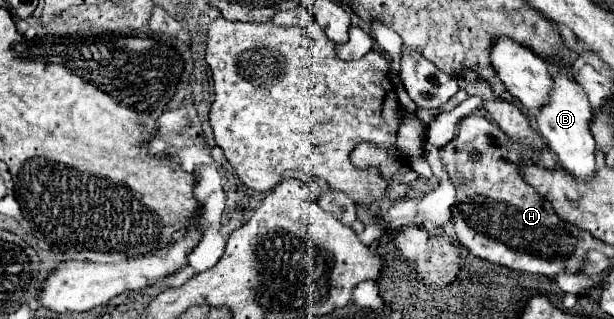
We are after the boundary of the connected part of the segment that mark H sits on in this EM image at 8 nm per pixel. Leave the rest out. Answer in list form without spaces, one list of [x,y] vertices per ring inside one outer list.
[[[469,114],[459,122],[459,134],[441,148],[441,162],[451,172],[453,184],[459,184],[459,202],[453,206],[453,230],[459,242],[477,258],[501,264],[505,268],[529,274],[555,276],[561,270],[579,272],[583,266],[583,240],[579,238],[581,230],[569,222],[563,222],[553,206],[539,196],[519,174],[519,148],[509,144],[507,136],[491,120]]]

